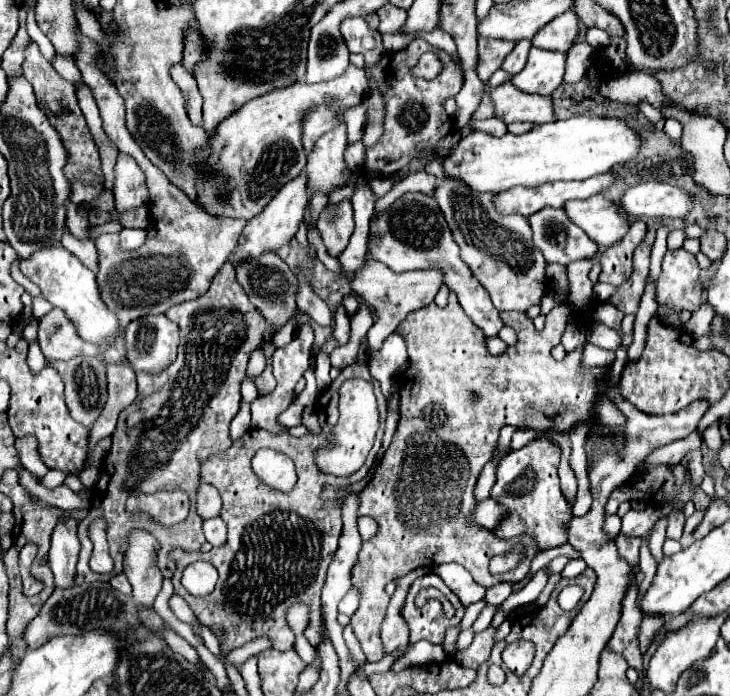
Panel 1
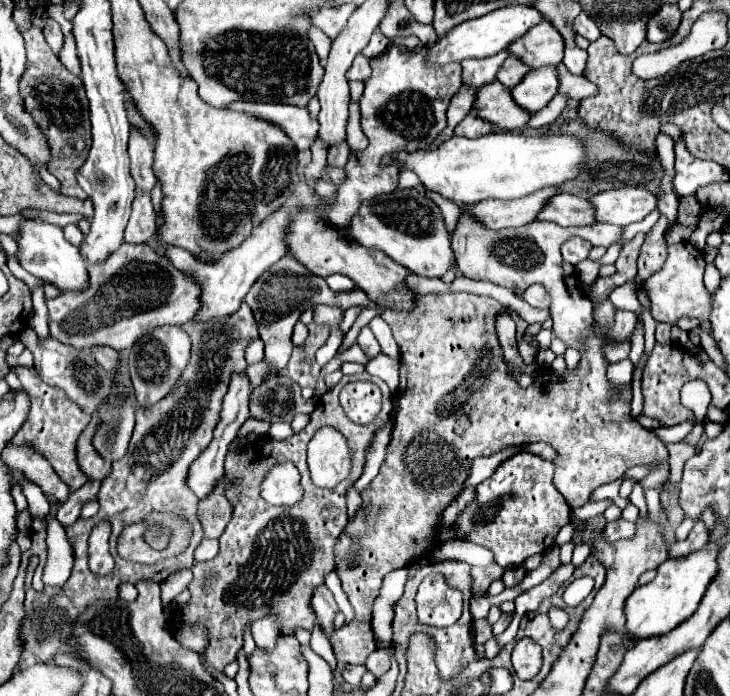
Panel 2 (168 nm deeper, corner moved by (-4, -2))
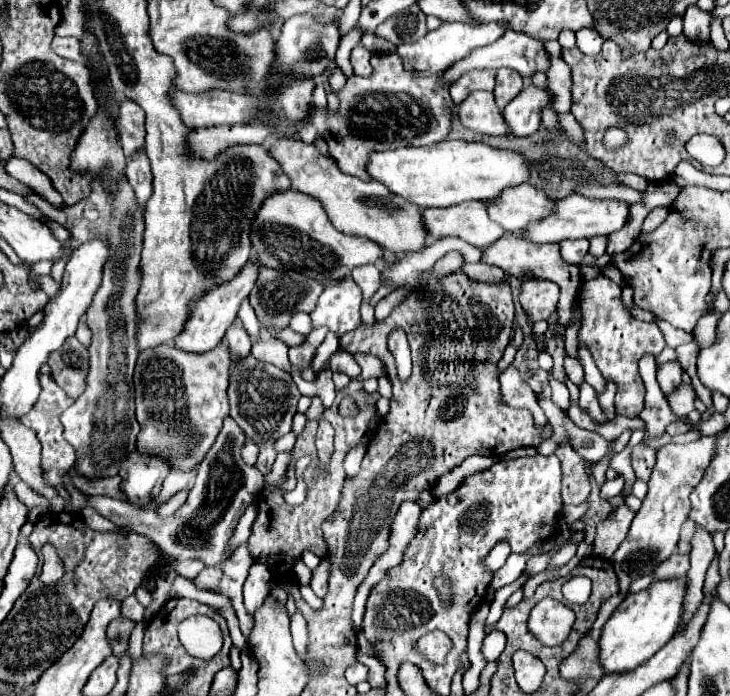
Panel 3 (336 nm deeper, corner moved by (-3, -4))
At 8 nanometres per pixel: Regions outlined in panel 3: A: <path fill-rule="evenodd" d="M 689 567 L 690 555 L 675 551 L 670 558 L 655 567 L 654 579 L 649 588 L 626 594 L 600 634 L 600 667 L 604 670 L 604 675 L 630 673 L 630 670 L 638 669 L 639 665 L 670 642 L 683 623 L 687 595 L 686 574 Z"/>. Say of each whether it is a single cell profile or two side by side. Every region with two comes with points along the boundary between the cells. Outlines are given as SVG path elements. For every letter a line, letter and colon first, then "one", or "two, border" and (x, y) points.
A: two, border (685, 577), (669, 578), (654, 579)

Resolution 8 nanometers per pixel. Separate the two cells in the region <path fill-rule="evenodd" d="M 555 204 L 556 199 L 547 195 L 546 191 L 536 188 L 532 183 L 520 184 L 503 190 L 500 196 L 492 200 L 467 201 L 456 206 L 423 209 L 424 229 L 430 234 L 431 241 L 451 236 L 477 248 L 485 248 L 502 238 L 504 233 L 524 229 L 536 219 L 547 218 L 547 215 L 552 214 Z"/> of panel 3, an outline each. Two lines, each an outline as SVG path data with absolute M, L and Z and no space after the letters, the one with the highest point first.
M532 183L507 188L492 200L487 200L489 217L506 233L524 229L528 223L551 215L556 199Z
M467 201L445 208L423 209L424 229L431 241L451 236L477 248L488 247L504 236L506 230L488 214L486 201Z

